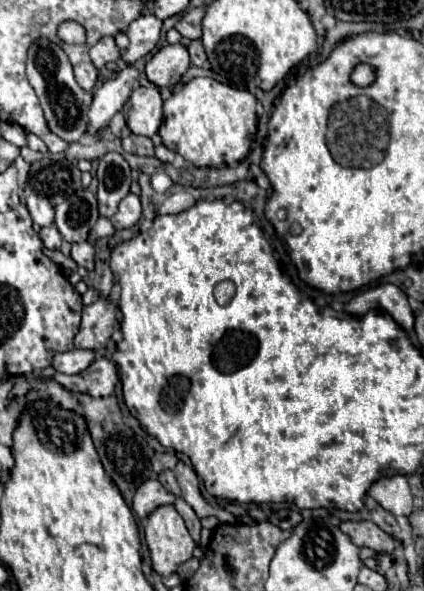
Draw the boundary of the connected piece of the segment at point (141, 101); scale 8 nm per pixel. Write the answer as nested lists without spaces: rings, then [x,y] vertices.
[[[136,85],[128,99],[128,117],[126,125],[132,133],[152,137],[158,133],[162,123],[162,97],[158,87],[140,87]]]

